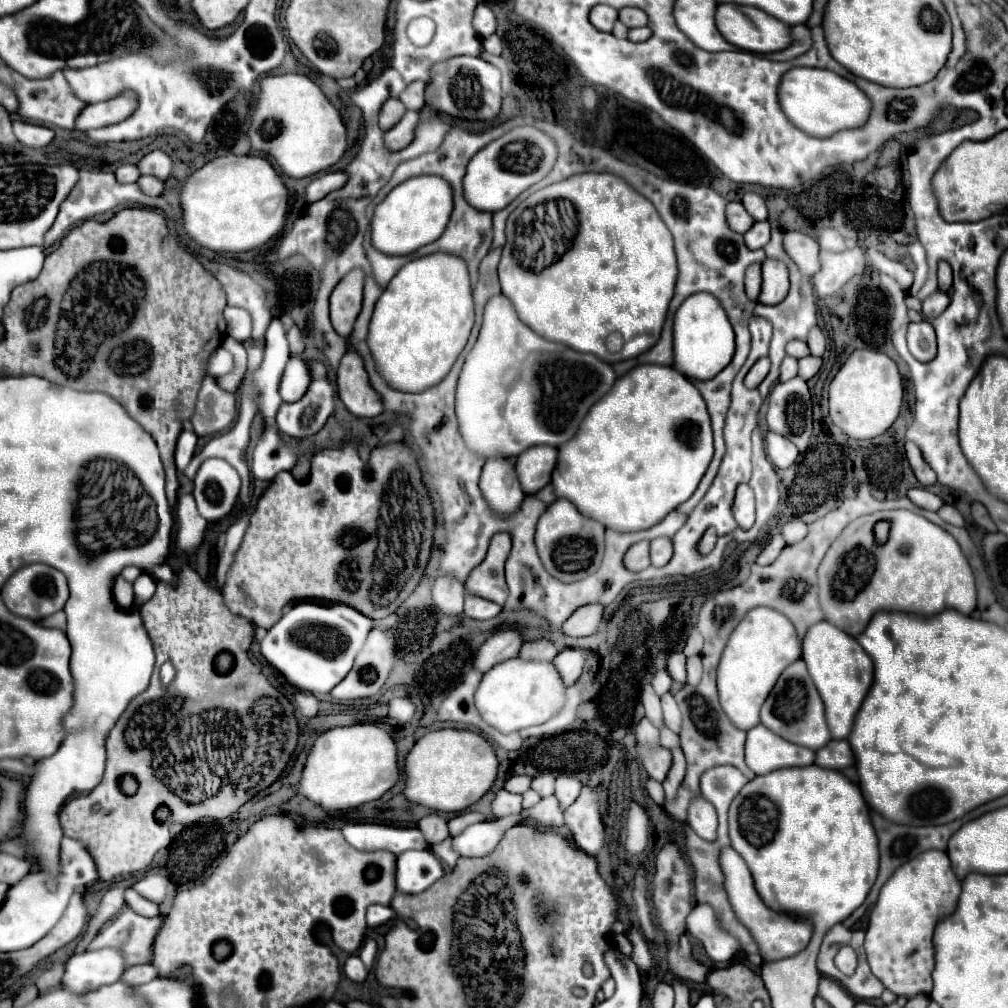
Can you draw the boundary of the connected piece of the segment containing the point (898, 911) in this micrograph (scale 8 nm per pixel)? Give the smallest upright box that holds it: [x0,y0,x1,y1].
[865,850,961,998]

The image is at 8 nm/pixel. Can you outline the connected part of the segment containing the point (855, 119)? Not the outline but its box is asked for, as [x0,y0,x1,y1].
[777,68,871,138]

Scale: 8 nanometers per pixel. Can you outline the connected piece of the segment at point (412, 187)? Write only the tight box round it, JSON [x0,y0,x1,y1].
[371,176,453,256]

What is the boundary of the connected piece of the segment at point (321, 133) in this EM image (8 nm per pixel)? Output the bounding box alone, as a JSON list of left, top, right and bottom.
[249,74,347,178]

